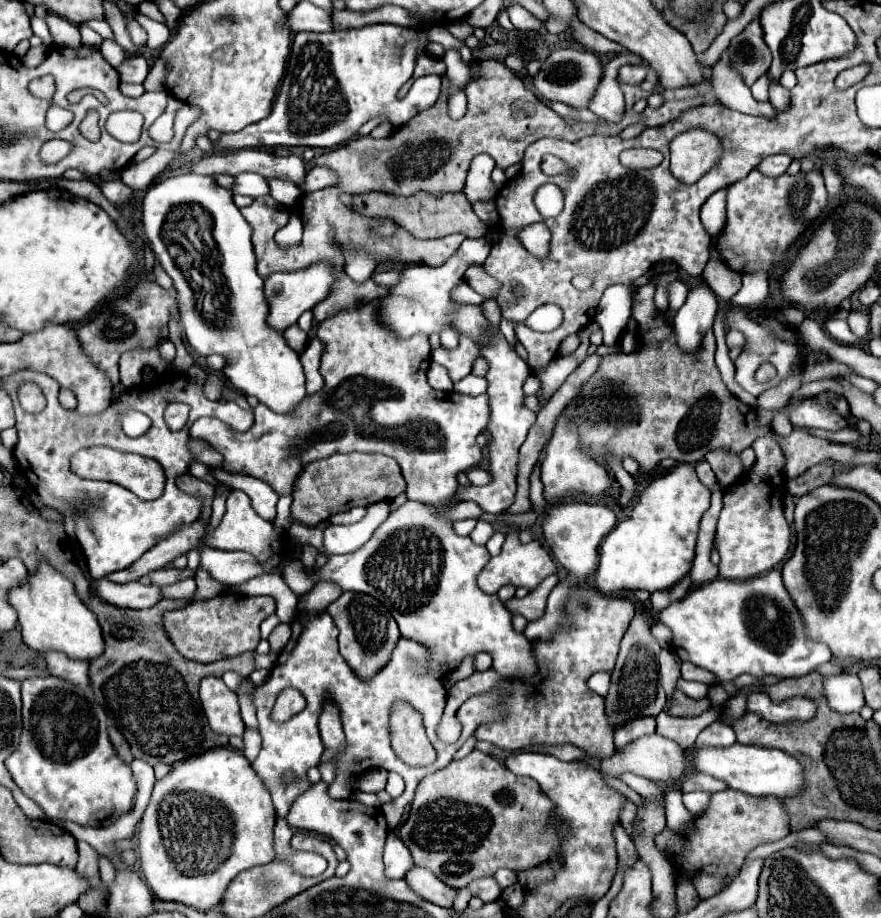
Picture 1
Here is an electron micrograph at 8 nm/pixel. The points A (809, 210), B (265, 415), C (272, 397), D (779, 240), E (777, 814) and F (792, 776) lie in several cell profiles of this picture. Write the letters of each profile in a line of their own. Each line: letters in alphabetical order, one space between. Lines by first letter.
A D
B
C
E
F

